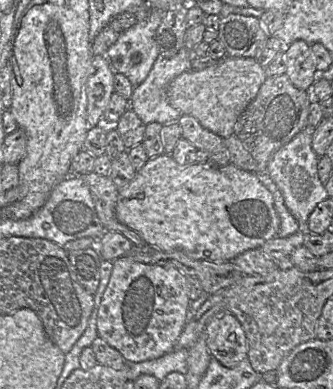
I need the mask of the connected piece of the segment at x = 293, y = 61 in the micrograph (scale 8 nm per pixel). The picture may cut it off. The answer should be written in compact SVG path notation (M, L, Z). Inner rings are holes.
M296 40L283 47L286 71L291 83L301 90L309 90L314 84L314 75L317 70L315 56L310 44L304 40Z

